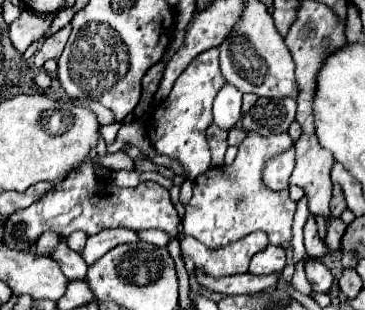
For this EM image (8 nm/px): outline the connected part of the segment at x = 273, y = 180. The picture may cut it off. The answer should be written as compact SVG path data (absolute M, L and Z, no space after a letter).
M293 149L285 151L281 157L271 159L265 165L263 181L265 181L265 185L269 189L275 189L275 191L287 189L289 187L289 175L291 175L291 171L293 171Z

